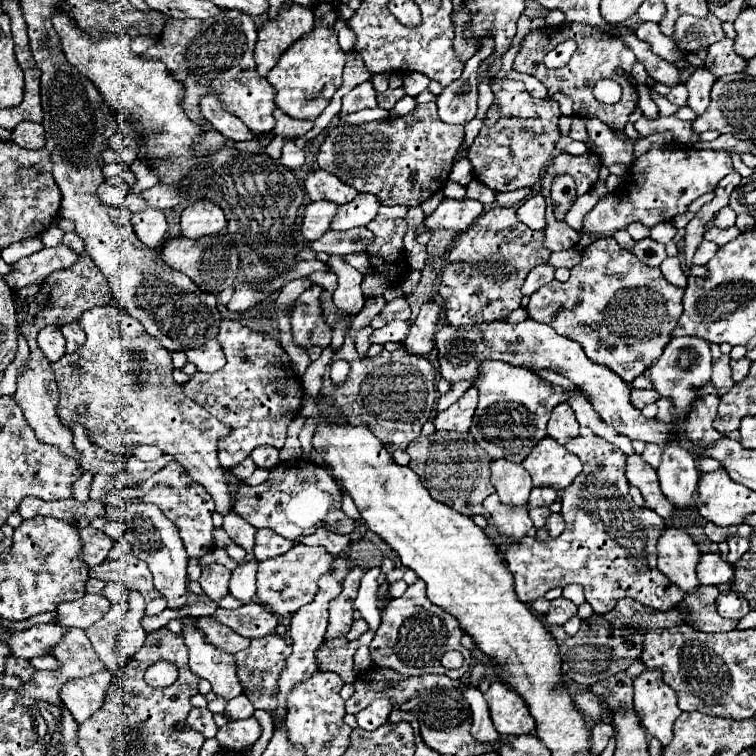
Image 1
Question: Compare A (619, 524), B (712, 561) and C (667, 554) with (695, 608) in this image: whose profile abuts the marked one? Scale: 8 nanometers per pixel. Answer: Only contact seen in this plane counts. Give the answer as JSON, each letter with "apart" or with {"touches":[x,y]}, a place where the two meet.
{"A":{"touches":[680,601]},"B":{"touches":[708,584]},"C":{"touches":[694,591]}}

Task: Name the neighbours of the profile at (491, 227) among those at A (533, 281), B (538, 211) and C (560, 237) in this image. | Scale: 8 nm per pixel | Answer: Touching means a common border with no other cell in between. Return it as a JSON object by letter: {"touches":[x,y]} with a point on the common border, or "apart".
{"A":{"touches":[526,277]},"B":{"touches":[524,223]},"C":{"touches":[544,243]}}

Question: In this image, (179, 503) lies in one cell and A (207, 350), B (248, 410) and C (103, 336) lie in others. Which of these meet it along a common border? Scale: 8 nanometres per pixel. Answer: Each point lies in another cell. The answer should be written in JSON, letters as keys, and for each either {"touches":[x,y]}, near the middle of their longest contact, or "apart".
{"A":"apart","B":"apart","C":{"touches":[196,482]}}

